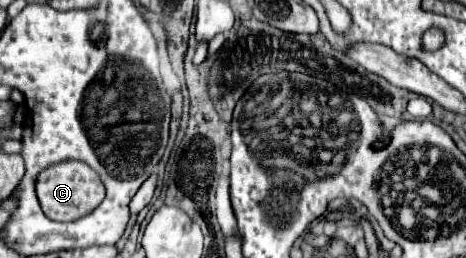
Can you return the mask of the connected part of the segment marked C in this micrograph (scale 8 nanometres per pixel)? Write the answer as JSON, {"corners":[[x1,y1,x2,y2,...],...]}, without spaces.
{"corners":[[63,162,39,174,37,196,41,202,41,210,47,214,47,218,57,222,73,222,81,216,87,216,101,204,101,200,105,198,105,186,97,172,83,162]]}

